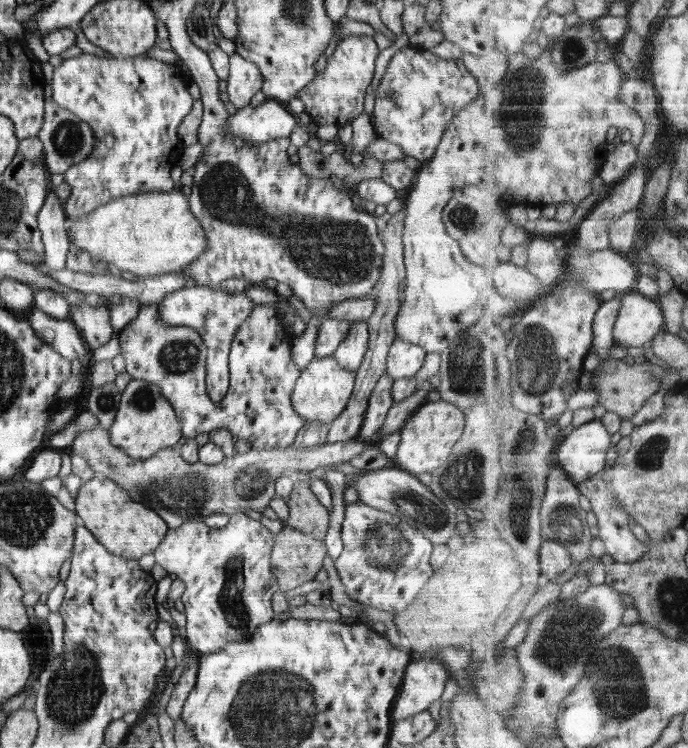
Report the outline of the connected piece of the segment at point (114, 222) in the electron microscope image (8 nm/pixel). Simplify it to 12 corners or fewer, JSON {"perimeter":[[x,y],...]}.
{"perimeter":[[182,191],[126,195],[68,223],[119,273],[180,271],[206,250]]}

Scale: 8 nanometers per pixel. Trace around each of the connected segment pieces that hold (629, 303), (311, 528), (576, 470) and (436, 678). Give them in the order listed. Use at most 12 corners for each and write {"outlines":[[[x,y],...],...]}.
{"outlines":[[[623,295],[618,346],[651,345],[666,329],[659,299]],[[295,480],[284,525],[324,540],[328,509]],[[601,420],[571,428],[559,464],[578,484],[608,468],[616,434]],[[426,655],[410,663],[392,708],[393,721],[428,710],[449,679]]]}

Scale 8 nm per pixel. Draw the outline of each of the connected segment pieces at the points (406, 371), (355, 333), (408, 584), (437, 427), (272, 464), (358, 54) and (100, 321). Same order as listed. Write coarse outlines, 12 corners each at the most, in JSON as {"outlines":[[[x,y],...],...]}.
{"outlines":[[[395,339],[385,372],[412,378],[426,354],[421,346]],[[351,321],[333,357],[357,371],[368,351],[367,321]],[[345,505],[346,595],[393,614],[434,572],[434,544],[398,515]],[[418,408],[399,430],[398,469],[439,469],[462,436],[464,409]],[[102,425],[68,451],[168,528],[262,513],[276,481],[350,462],[353,439],[230,454],[217,465],[166,448],[134,459]],[[338,42],[298,94],[316,125],[344,127],[363,114],[378,44]],[[72,306],[69,318],[92,351],[113,336],[109,306]]]}

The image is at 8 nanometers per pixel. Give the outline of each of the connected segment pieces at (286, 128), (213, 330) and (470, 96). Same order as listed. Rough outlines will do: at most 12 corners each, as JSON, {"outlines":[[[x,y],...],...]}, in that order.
{"outlines":[[[283,102],[238,109],[231,138],[260,145],[288,138],[298,123]],[[206,285],[166,294],[158,320],[188,326],[208,348],[212,402],[229,386],[232,339],[254,302]],[[392,56],[376,135],[423,163],[482,90],[462,58]]]}

